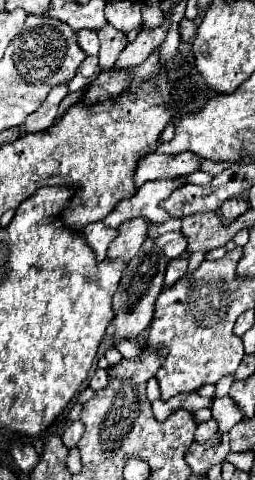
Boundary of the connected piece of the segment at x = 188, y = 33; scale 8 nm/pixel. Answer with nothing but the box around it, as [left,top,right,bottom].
[180,19,196,43]

